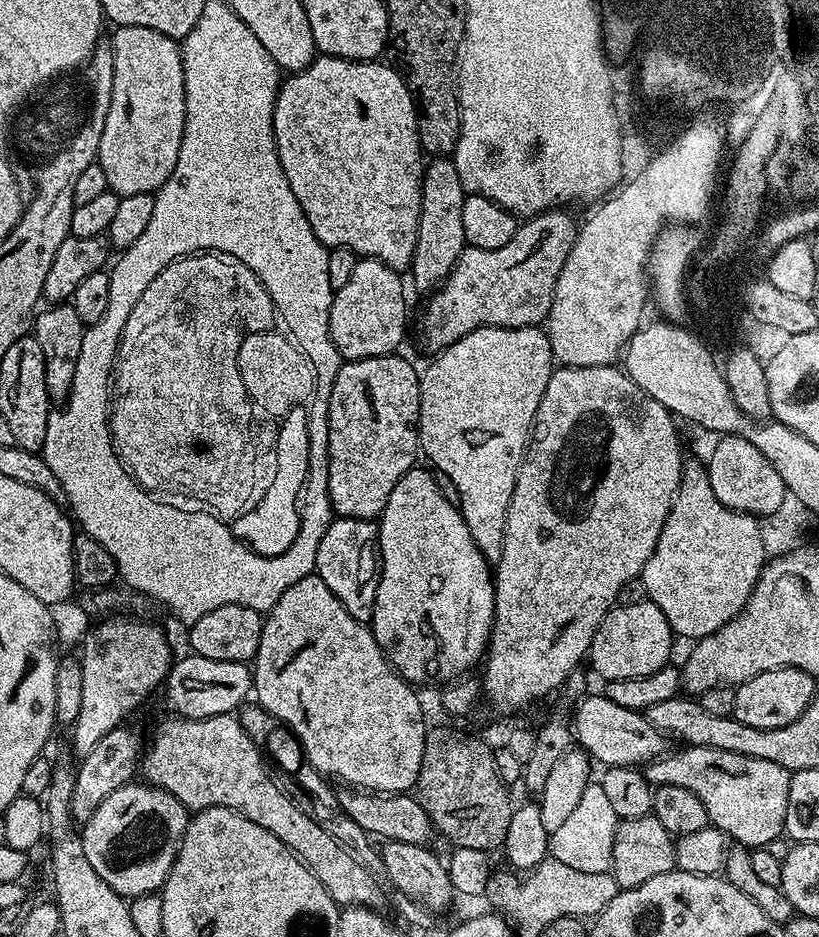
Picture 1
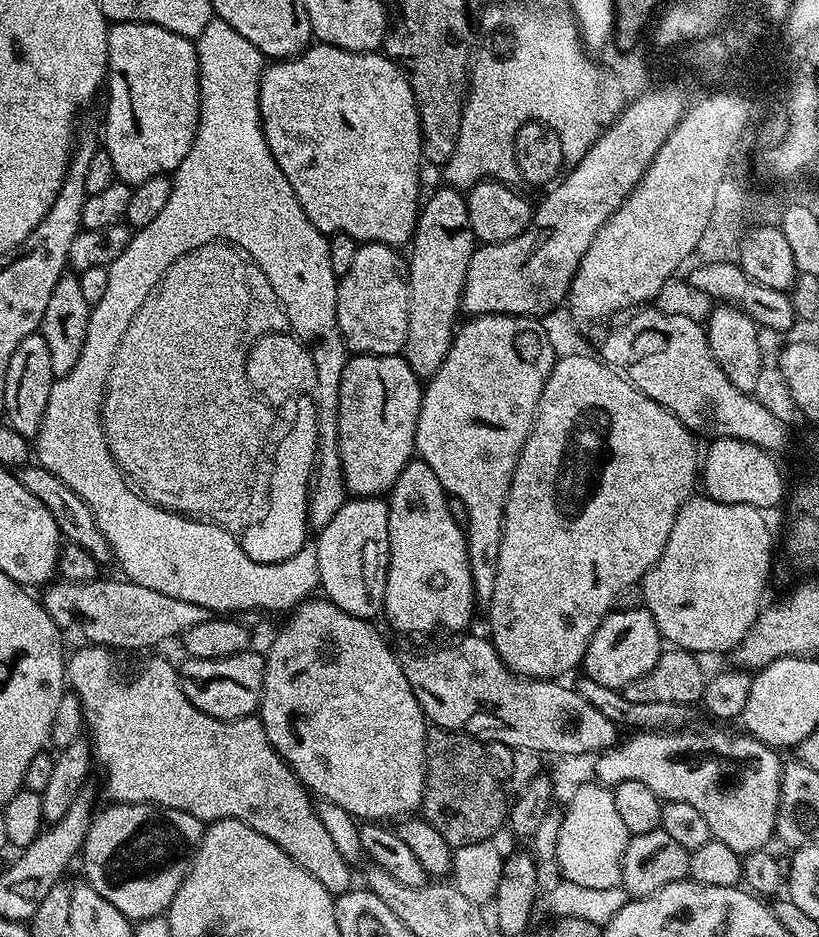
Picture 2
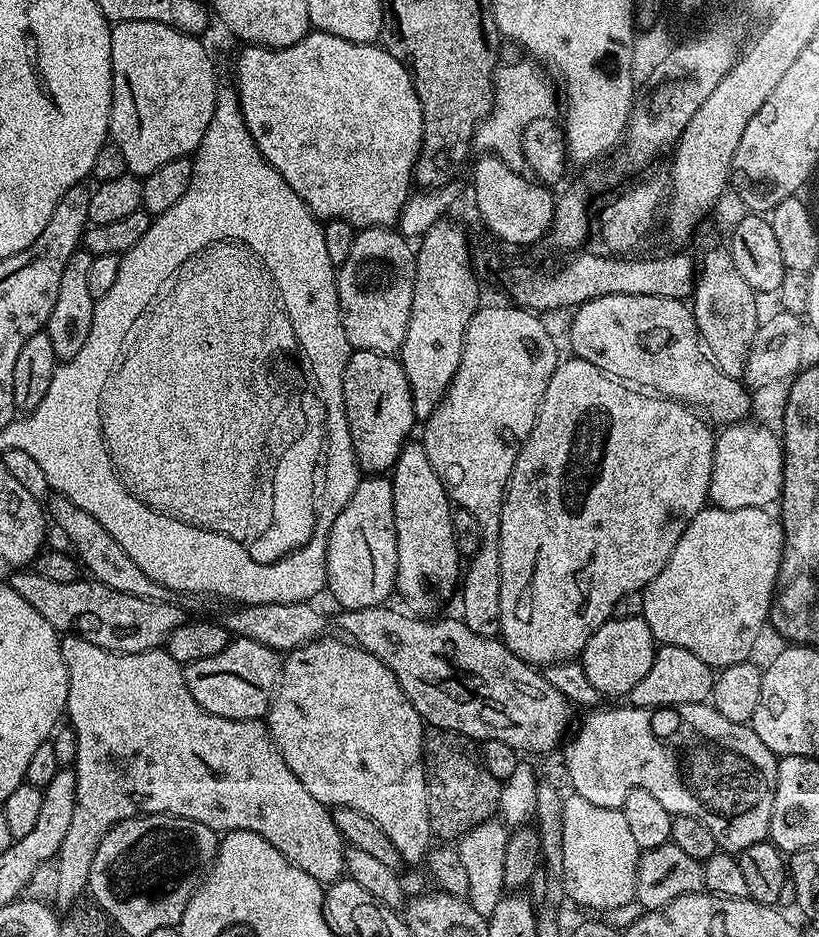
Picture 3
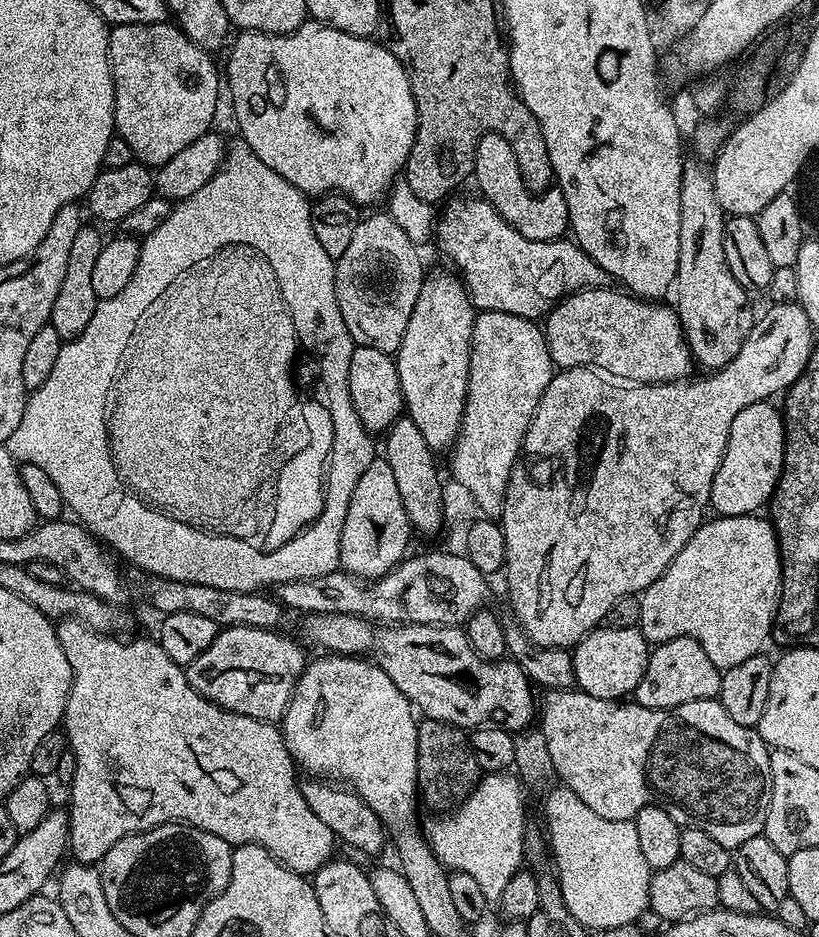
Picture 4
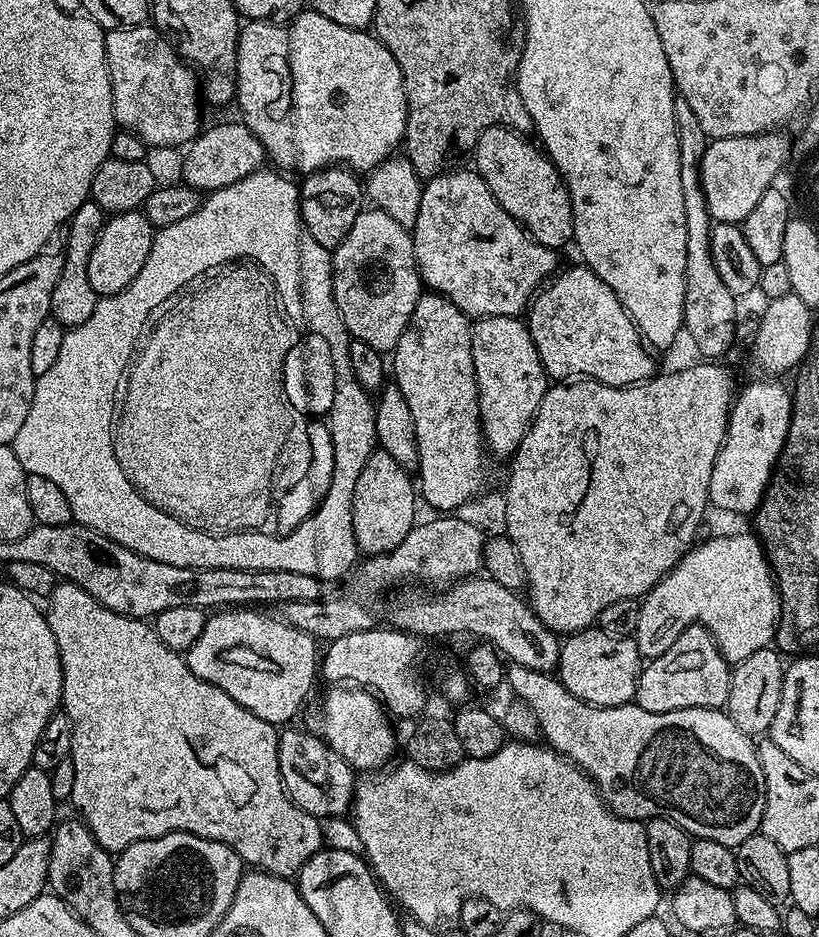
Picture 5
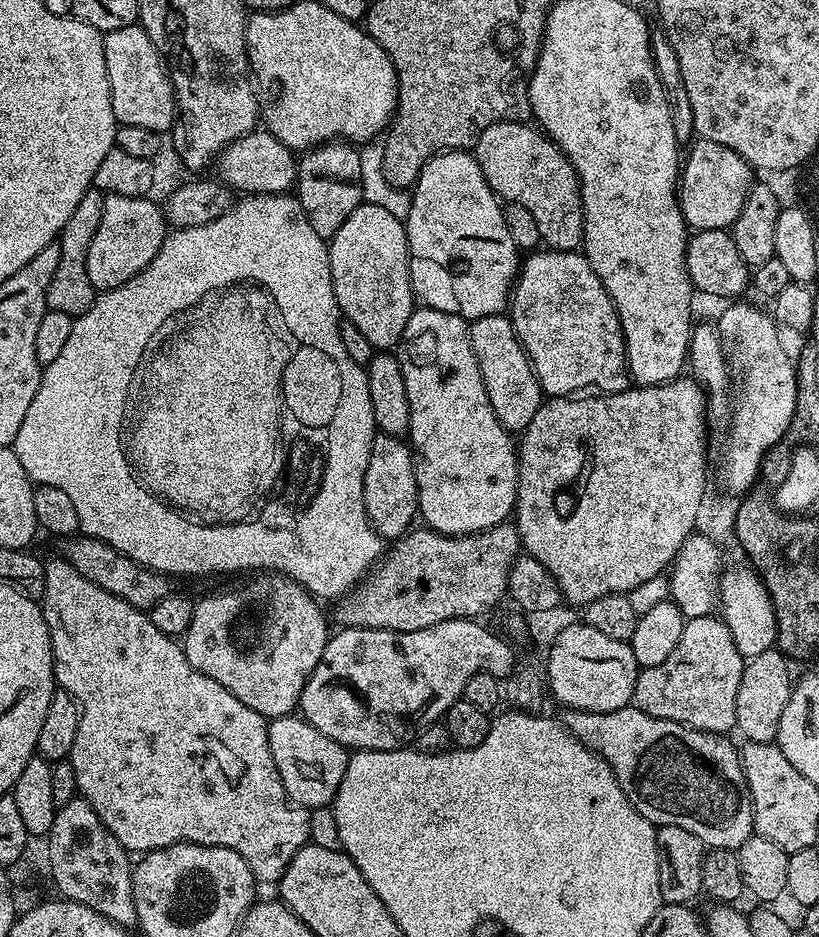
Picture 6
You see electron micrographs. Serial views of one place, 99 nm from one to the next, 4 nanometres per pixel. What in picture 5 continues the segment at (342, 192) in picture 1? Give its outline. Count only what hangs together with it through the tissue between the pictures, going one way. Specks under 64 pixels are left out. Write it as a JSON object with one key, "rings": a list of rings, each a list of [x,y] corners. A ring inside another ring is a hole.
{"rings":[[[301,10],[287,22],[254,20],[241,27],[236,47],[235,103],[240,104],[243,124],[262,142],[267,159],[288,174],[333,166],[367,174],[403,145],[408,121],[402,70],[388,47],[371,31],[338,26],[338,22],[311,10]]]}

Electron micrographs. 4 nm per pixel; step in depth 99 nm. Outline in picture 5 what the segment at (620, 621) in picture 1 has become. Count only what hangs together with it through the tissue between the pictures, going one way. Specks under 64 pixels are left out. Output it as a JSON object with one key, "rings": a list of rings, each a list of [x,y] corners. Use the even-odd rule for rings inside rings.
{"rings":[[[598,626],[571,633],[560,645],[558,679],[570,694],[574,694],[574,698],[582,698],[582,702],[595,708],[633,703],[641,667],[642,657],[635,639],[611,636]]]}

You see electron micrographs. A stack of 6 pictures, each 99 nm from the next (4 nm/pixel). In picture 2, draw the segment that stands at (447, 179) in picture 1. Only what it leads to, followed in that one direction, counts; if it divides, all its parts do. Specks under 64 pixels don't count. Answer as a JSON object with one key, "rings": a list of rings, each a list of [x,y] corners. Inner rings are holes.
{"rings":[[[441,186],[432,197],[423,201],[420,215],[416,217],[416,229],[412,231],[412,238],[410,241],[410,249],[412,253],[407,253],[406,256],[406,279],[408,281],[408,325],[406,326],[406,342],[404,343],[403,357],[408,361],[408,365],[414,370],[414,374],[421,378],[430,378],[438,370],[438,366],[442,366],[442,362],[446,358],[446,354],[452,345],[452,337],[458,328],[458,319],[456,315],[461,315],[462,309],[460,306],[460,299],[464,293],[464,283],[466,282],[466,270],[470,266],[470,258],[472,253],[476,251],[478,241],[474,230],[470,226],[470,214],[468,213],[468,202],[465,193],[459,188],[450,188]]]}

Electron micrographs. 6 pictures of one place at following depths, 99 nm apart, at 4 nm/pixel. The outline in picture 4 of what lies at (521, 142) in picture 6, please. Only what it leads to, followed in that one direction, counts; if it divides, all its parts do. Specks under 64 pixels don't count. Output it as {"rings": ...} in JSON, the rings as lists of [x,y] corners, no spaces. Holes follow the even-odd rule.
{"rings":[[[487,132],[478,142],[475,180],[477,186],[480,187],[479,195],[487,200],[490,206],[494,206],[494,210],[498,210],[498,214],[502,214],[502,218],[506,218],[506,222],[510,222],[510,226],[514,226],[514,230],[518,230],[518,234],[526,234],[526,238],[531,240],[559,240],[569,231],[566,198],[561,194],[559,188],[553,186],[539,194],[529,192],[524,185],[524,179],[520,173],[520,163],[510,142],[506,142],[506,138],[502,138],[496,132]]]}

